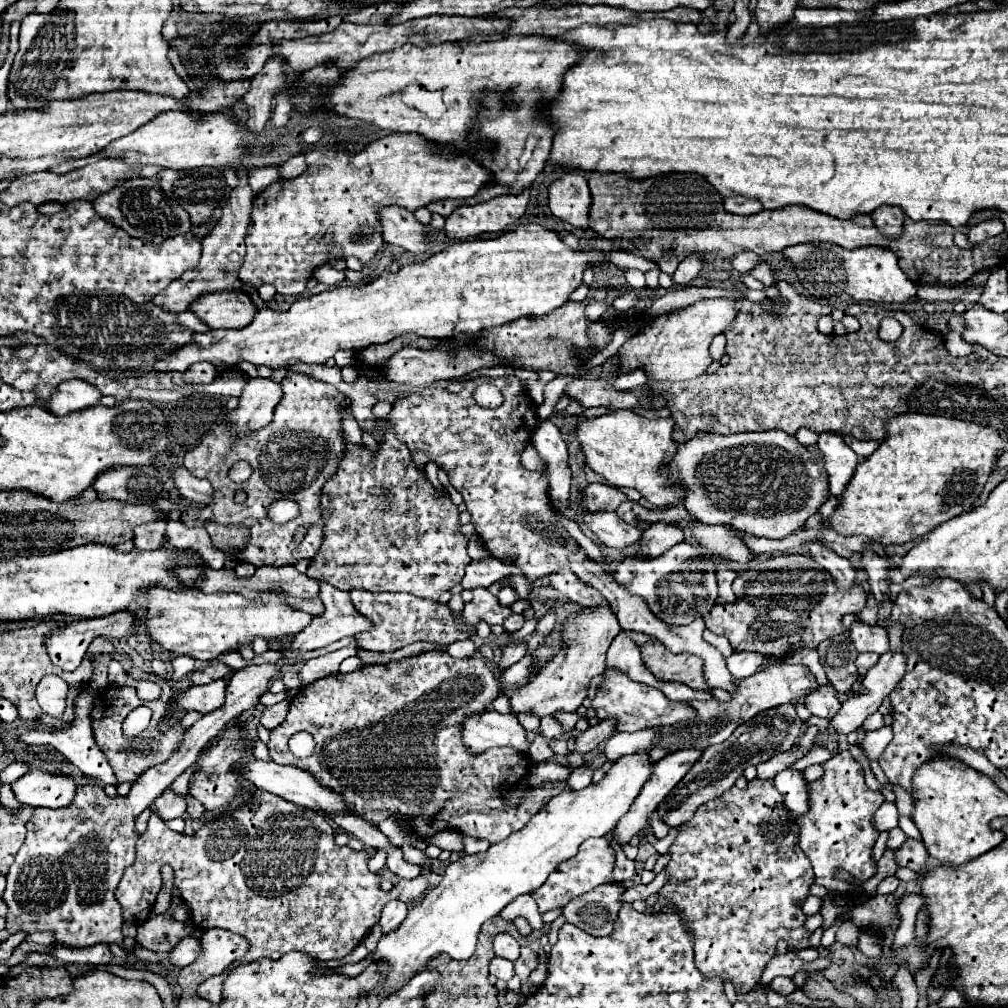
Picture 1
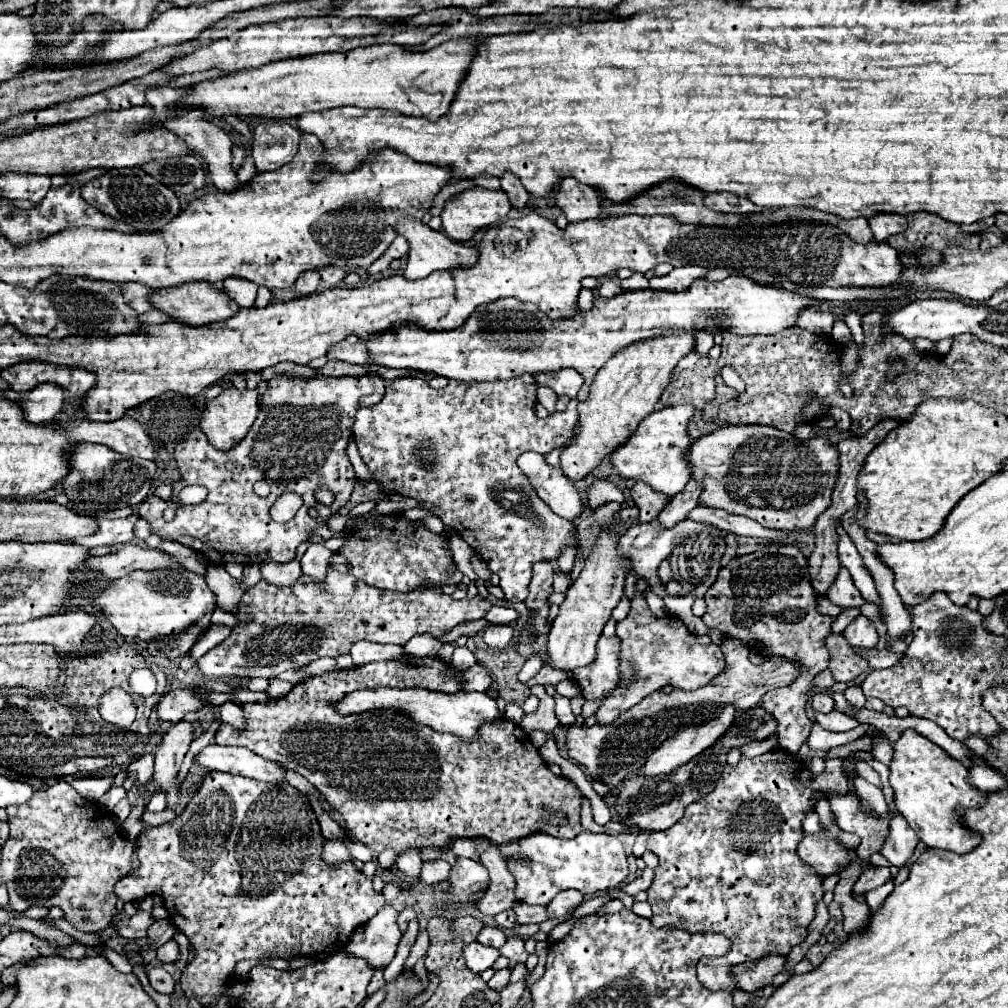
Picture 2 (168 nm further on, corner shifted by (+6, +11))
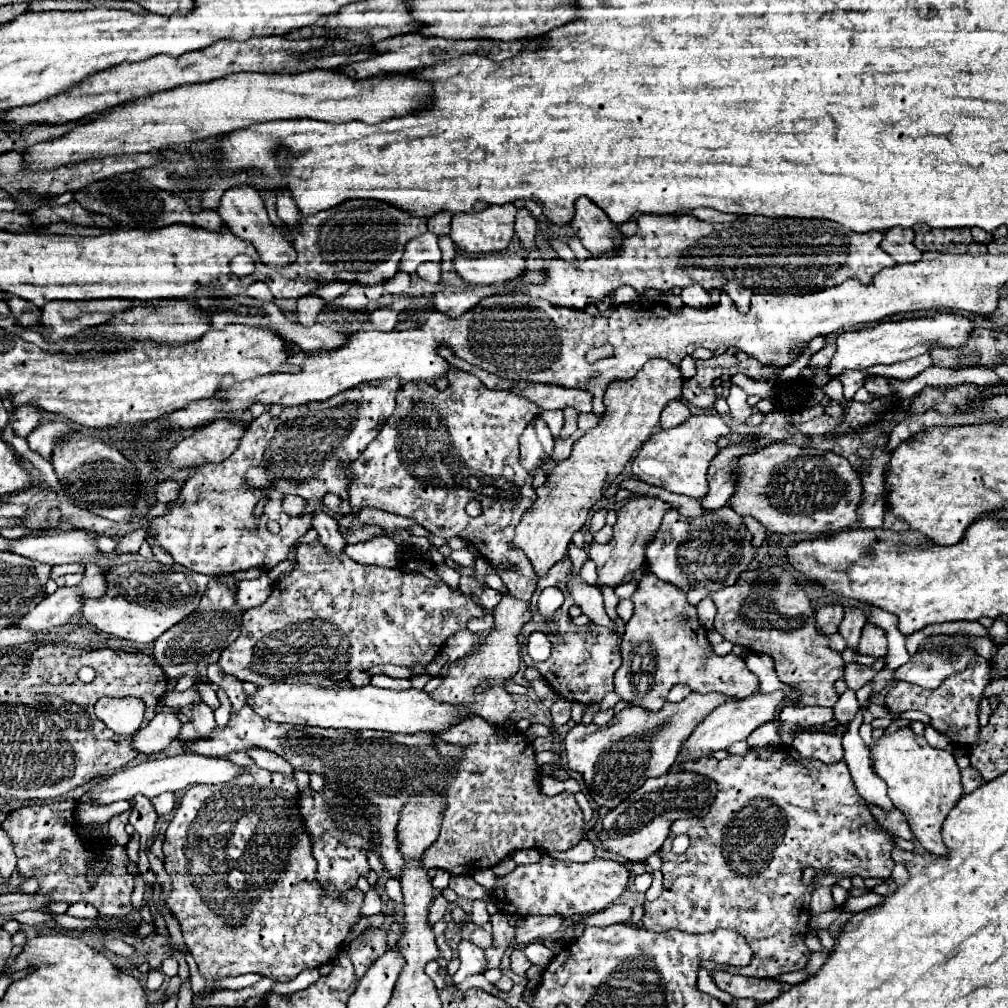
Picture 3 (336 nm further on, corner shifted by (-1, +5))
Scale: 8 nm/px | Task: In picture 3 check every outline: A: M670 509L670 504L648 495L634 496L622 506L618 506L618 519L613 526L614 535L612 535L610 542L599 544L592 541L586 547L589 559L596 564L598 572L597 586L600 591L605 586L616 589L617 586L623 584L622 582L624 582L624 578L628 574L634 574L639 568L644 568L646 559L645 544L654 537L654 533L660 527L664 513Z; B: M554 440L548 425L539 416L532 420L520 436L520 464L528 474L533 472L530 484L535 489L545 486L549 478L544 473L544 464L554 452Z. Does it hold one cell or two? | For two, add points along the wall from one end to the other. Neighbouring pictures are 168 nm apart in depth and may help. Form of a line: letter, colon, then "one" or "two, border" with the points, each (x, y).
A: one
B: one

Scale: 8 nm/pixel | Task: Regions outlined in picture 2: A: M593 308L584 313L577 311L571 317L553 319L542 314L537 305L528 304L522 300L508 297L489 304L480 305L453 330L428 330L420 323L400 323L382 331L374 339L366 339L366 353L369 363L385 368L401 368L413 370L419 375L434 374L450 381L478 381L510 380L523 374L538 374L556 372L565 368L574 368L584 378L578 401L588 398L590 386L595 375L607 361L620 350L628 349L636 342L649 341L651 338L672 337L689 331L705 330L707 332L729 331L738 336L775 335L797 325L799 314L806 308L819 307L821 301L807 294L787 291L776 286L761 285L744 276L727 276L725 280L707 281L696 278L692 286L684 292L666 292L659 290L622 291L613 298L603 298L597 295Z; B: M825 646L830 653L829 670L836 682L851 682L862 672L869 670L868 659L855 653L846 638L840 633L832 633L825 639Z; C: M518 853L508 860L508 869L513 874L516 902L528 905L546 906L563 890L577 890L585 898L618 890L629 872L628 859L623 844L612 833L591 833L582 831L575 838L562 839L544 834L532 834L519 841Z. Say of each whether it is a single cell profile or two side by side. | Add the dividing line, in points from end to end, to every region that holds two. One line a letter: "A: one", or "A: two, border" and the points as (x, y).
A: one
B: one
C: one

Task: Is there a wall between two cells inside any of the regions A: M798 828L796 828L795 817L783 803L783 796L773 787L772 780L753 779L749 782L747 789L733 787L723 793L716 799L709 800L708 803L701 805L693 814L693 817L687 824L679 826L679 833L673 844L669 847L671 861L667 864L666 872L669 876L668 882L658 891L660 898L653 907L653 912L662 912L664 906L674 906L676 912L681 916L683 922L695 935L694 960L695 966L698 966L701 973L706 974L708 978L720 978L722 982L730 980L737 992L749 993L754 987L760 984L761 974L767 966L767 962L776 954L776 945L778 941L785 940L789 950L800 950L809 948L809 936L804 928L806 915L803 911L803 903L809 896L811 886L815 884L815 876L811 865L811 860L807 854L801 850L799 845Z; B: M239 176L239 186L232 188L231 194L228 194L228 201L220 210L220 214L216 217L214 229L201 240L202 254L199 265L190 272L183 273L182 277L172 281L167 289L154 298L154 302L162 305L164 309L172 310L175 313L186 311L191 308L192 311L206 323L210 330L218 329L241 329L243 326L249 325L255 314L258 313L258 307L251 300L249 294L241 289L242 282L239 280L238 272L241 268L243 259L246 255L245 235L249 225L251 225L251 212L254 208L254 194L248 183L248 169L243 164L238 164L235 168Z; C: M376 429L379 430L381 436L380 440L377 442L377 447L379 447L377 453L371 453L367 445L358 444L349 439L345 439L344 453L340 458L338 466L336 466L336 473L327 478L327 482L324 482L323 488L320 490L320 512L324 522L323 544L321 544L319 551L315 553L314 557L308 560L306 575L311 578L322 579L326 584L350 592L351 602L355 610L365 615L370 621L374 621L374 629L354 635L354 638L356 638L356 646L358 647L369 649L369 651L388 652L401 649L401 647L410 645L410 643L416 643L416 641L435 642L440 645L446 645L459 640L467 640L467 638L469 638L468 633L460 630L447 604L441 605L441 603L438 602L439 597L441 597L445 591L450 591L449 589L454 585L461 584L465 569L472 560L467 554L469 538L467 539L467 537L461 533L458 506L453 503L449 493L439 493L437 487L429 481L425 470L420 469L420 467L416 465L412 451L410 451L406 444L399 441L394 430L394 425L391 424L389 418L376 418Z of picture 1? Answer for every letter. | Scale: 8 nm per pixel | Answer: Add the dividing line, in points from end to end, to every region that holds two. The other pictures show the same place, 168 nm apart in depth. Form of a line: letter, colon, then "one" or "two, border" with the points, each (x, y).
A: one
B: two, border (241, 290), (212, 290), (203, 294), (190, 307)
C: two, border (349, 591), (353, 588), (364, 588), (375, 593), (401, 591), (437, 601)

